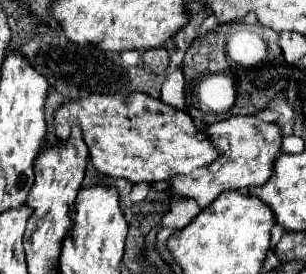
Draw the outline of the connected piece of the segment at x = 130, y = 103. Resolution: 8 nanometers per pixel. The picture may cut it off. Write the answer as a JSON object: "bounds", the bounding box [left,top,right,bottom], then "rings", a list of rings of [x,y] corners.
{"bounds":[54,93,218,183],"rings":[[[146,93],[90,95],[60,105],[54,111],[58,141],[66,141],[74,125],[82,129],[94,167],[104,175],[122,177],[130,183],[166,181],[174,175],[210,165],[218,157],[218,151],[202,139],[202,133],[186,111],[174,109]]]}

